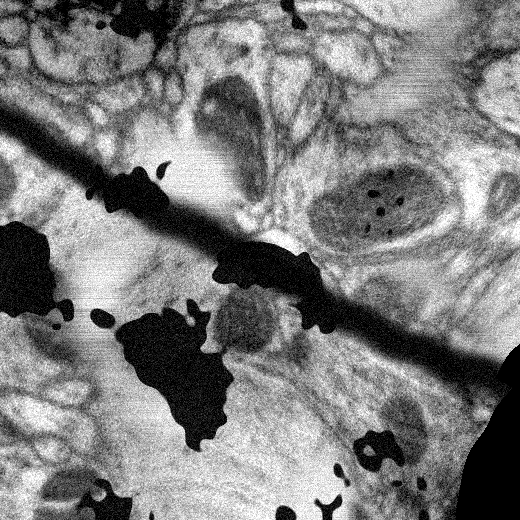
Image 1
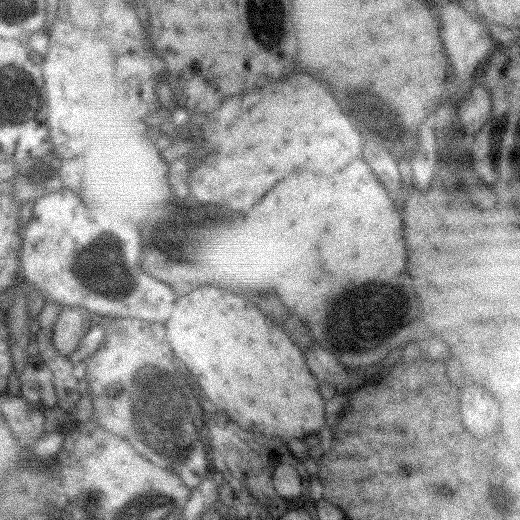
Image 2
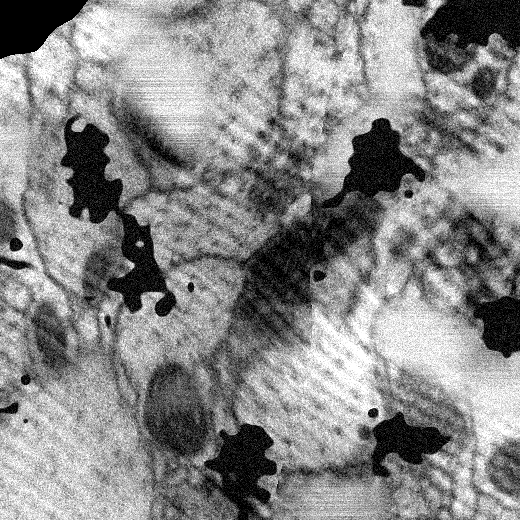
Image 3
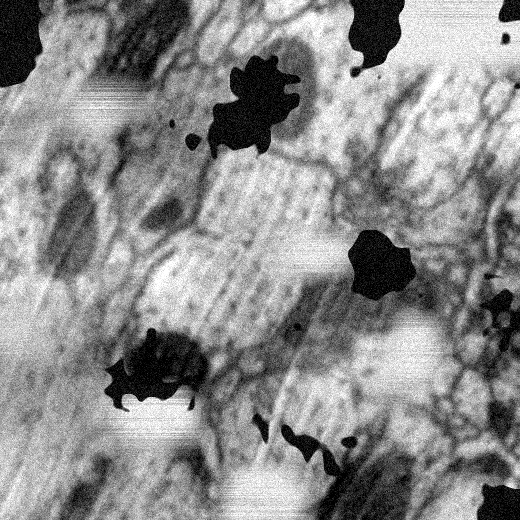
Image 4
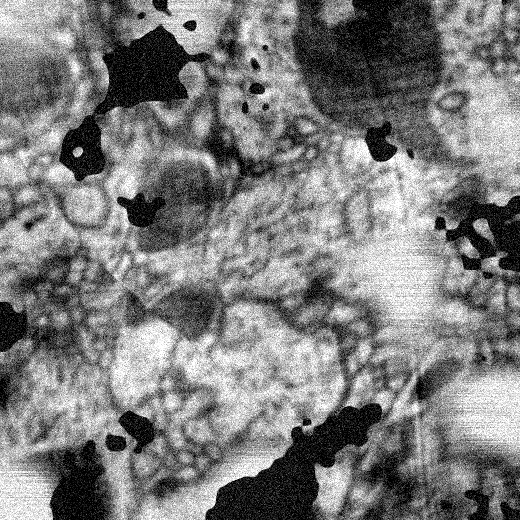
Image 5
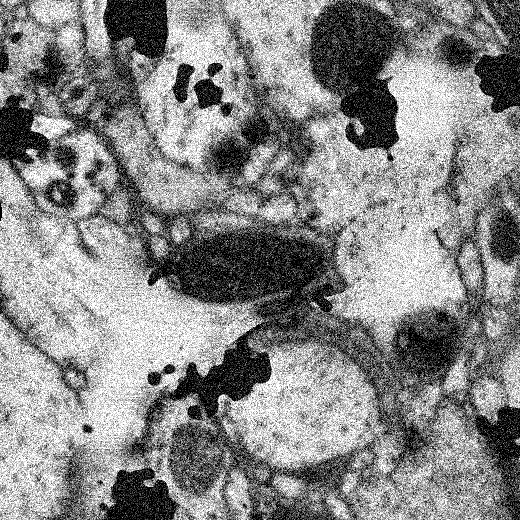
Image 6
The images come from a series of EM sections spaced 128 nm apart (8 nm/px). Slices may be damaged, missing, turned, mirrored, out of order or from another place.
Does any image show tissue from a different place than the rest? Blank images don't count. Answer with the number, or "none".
5

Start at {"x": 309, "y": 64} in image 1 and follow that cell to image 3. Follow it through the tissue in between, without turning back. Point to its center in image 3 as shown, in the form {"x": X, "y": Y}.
{"x": 448, "y": 289}

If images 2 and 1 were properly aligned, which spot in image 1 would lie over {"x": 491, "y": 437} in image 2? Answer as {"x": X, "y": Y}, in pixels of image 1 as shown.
{"x": 372, "y": 486}

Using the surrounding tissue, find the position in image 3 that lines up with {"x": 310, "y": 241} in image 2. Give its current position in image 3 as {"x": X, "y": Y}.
{"x": 193, "y": 303}

